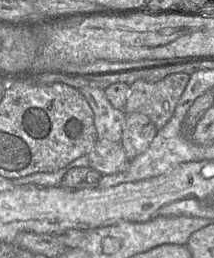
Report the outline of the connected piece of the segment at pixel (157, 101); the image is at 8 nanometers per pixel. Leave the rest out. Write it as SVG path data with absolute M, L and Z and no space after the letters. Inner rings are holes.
M175 73L158 82L135 82L130 85L124 112L144 114L158 130L163 128L174 115L190 77L187 73Z

